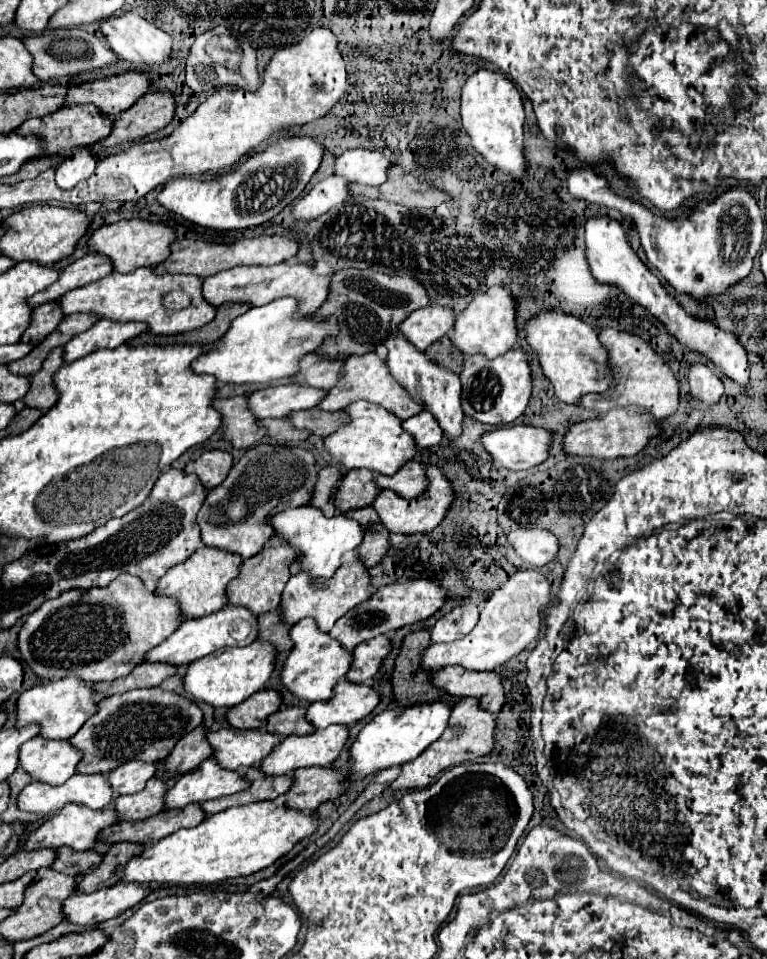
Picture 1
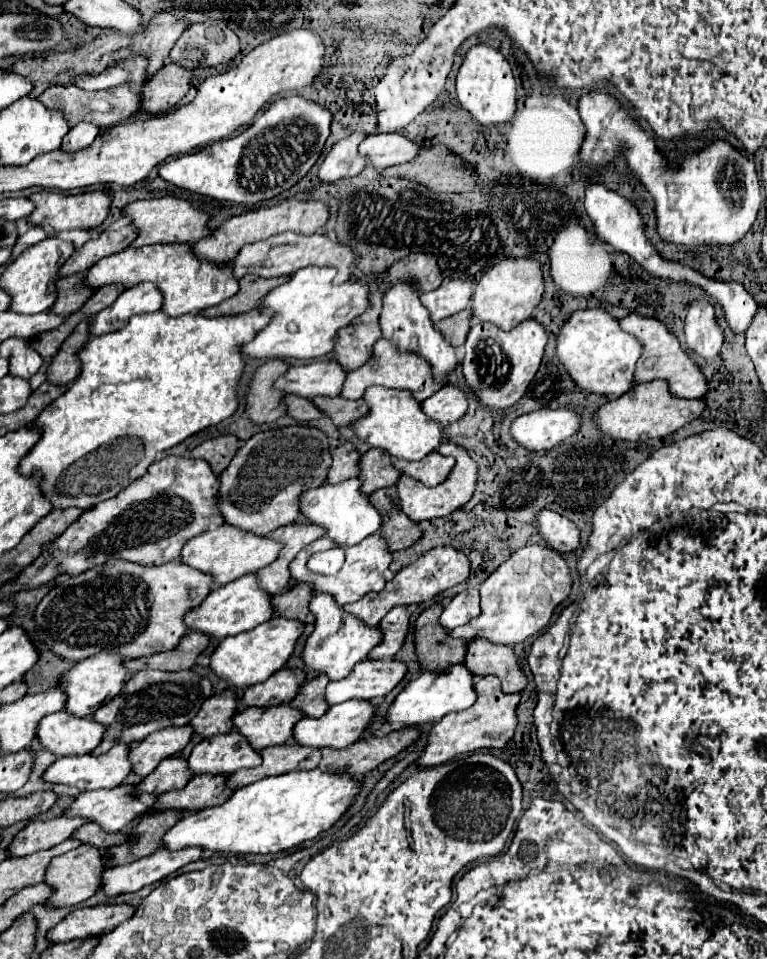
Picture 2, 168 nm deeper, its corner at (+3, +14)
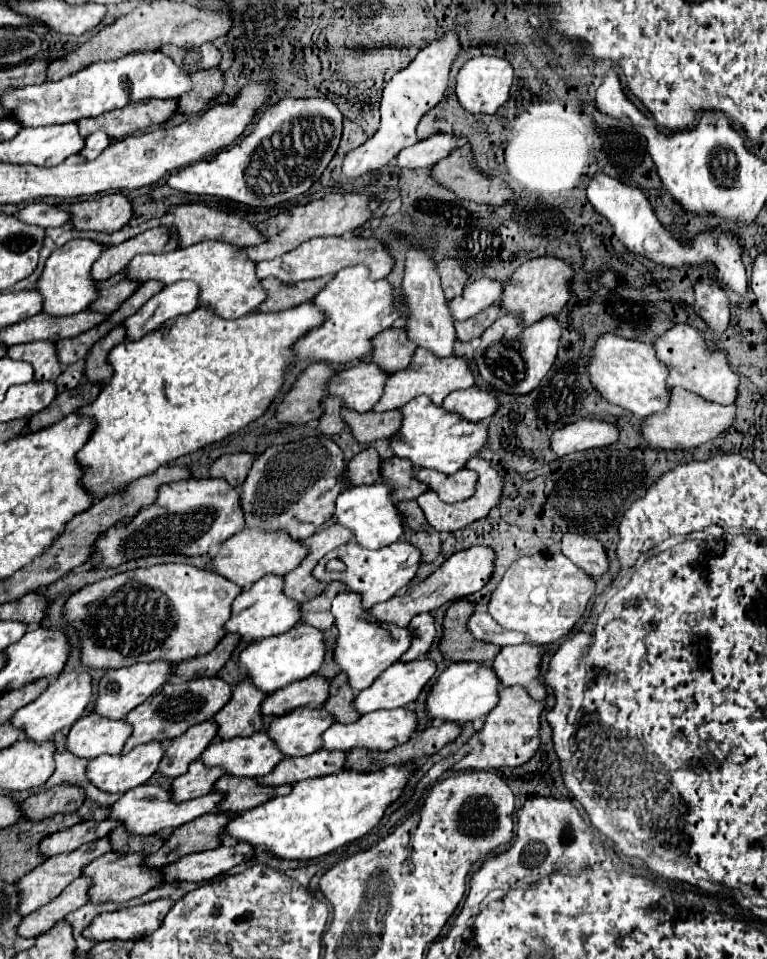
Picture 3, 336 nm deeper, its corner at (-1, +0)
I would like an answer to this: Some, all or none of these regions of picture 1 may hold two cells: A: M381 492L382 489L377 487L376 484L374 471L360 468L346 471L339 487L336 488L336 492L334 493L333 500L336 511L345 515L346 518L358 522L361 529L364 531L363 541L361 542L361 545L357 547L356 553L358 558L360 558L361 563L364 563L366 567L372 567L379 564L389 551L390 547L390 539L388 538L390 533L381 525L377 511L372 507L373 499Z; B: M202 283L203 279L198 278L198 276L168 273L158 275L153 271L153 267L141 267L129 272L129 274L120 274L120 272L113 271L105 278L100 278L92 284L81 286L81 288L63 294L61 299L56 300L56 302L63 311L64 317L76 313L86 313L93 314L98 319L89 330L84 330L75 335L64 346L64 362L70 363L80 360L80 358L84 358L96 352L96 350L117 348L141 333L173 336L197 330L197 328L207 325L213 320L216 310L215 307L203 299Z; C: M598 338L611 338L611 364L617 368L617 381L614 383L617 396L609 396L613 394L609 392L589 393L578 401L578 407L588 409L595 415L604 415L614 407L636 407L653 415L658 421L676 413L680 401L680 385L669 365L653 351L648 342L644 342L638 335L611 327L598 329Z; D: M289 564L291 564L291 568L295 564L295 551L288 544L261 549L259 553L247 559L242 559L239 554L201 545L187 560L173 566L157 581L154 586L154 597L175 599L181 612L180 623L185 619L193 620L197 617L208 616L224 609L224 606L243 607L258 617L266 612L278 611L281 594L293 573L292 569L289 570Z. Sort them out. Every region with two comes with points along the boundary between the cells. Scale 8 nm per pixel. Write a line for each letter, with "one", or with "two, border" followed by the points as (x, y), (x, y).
A: two, border (371, 505), (356, 508), (341, 512)
B: two, border (98, 320), (143, 322), (146, 325), (146, 332)
C: one
D: two, border (244, 559), (239, 566), (238, 573), (228, 582), (225, 589), (226, 605)

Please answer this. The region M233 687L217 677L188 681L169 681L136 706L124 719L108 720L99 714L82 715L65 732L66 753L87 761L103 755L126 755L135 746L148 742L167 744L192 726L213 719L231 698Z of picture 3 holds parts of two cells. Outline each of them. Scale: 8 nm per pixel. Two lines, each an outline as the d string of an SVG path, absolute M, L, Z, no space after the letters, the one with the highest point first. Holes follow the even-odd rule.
M206 677L188 681L169 681L149 696L145 702L126 714L124 722L131 726L131 734L124 743L121 755L131 752L135 746L148 742L167 744L177 736L186 733L192 726L213 719L213 716L231 698L233 687L217 677Z
M99 714L82 715L65 732L66 753L87 761L103 755L121 755L131 726L124 719L108 720Z

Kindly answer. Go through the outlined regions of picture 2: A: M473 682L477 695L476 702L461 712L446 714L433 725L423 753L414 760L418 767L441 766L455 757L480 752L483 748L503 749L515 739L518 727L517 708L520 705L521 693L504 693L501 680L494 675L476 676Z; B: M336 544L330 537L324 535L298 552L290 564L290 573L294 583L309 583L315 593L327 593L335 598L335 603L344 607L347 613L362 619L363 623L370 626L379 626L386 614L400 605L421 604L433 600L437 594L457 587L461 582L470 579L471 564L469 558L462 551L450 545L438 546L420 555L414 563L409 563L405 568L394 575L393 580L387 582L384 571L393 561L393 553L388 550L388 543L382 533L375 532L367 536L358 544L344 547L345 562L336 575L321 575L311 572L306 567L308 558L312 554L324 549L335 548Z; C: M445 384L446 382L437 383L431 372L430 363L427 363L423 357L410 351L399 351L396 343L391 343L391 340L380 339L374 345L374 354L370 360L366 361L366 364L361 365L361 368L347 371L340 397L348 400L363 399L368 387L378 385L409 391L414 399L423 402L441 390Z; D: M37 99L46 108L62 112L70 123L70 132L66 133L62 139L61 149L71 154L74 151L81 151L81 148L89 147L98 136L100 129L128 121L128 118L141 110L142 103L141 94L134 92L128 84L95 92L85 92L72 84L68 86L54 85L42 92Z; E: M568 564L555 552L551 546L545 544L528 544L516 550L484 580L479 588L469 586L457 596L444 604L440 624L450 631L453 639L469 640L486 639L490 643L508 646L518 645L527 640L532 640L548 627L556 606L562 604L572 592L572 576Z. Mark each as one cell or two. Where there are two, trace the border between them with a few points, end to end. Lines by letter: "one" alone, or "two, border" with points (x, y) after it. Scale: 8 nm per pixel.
A: one
B: two, border (387, 582), (379, 591), (370, 591), (359, 599), (346, 603), (343, 606)
C: one
D: two, border (71, 127), (78, 122), (85, 121), (95, 123), (100, 128)
E: two, border (478, 588), (480, 597), (480, 611), (478, 615), (468, 623), (450, 631)

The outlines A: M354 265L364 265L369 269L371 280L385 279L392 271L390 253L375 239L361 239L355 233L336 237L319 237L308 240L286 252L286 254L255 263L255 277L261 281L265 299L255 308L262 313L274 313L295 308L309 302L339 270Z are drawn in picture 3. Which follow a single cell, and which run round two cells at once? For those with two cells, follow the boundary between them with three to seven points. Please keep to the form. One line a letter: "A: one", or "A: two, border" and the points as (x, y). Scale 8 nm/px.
A: two, border (332, 275), (329, 274), (288, 284), (272, 276), (260, 280)

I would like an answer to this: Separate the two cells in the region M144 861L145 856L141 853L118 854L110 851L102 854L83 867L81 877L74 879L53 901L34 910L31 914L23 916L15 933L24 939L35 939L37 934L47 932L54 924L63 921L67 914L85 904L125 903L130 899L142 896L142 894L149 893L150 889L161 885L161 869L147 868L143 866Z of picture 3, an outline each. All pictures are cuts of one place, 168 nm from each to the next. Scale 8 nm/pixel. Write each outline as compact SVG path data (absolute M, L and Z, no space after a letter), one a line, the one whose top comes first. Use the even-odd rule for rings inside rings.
M110 851L95 858L81 870L81 877L90 879L87 897L89 903L125 903L149 890L161 885L161 869L151 869L143 866L145 856L137 854L118 854Z
M84 877L74 879L53 901L23 916L15 931L17 936L35 939L37 934L47 932L54 924L63 921L67 914L89 904L87 892L90 884L90 879Z

